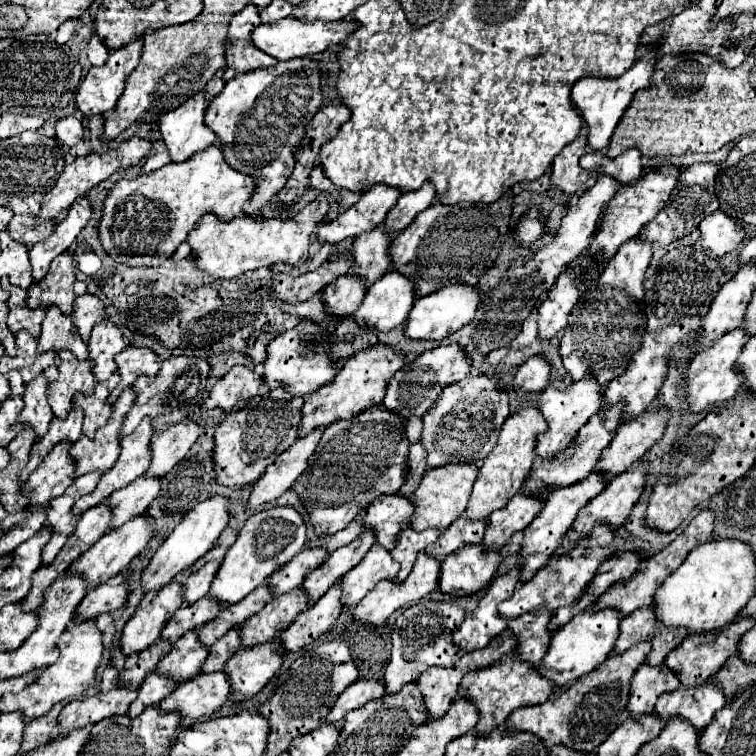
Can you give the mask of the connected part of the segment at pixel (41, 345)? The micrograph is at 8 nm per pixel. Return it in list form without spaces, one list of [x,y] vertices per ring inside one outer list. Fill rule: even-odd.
[[[48,307],[42,323],[42,333],[38,337],[38,353],[46,351],[72,351],[76,359],[88,357],[88,347],[76,333],[72,317],[60,313],[58,307]]]

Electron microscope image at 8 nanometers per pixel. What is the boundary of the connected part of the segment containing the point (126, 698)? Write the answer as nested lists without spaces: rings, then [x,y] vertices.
[[[112,689],[106,693],[98,693],[94,697],[68,703],[58,715],[60,737],[66,737],[72,729],[82,729],[86,725],[94,725],[112,715],[124,715],[130,703],[136,699],[136,691],[130,689]]]

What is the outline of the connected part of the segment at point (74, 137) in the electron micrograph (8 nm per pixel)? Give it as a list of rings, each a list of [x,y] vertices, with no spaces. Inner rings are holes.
[[[68,115],[56,123],[56,139],[60,139],[62,145],[66,145],[66,147],[74,147],[82,139],[82,133],[84,133],[82,121],[78,121],[72,115]]]

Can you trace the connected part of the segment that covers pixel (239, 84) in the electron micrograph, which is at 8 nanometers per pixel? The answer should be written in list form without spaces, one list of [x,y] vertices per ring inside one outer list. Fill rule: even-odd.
[[[312,59],[280,61],[268,69],[256,69],[230,79],[210,101],[204,123],[220,139],[224,161],[256,177],[256,189],[244,205],[244,215],[258,217],[260,209],[284,187],[294,169],[294,147],[306,133],[306,125],[322,105],[320,71]]]

